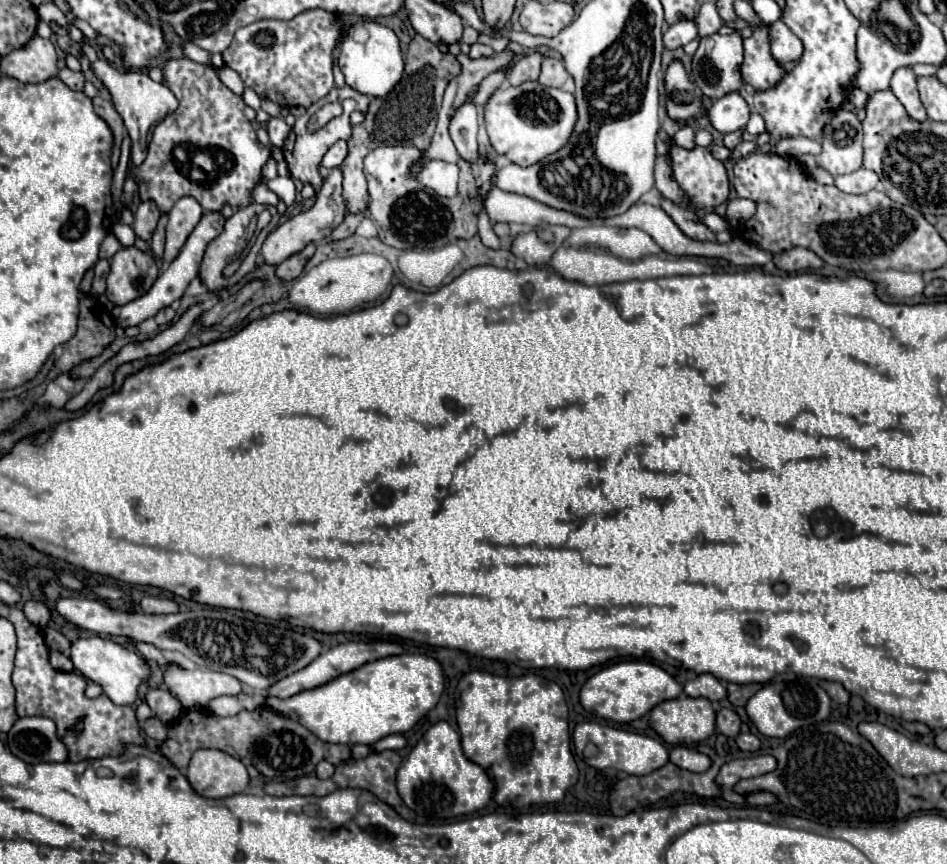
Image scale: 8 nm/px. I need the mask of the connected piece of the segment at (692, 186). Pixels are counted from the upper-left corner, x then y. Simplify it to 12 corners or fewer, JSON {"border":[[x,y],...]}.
{"border":[[672,145],[672,177],[692,209],[728,199],[724,163],[710,149]]}

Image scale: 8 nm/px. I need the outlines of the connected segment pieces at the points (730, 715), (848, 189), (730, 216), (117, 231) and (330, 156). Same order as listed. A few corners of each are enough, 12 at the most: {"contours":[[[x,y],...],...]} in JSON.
{"contours":[[[734,709],[718,711],[718,729],[726,737],[740,733],[740,717]],[[864,167],[834,177],[844,193],[866,193],[880,183],[878,175]],[[748,199],[728,201],[724,219],[732,227],[742,225],[756,213]],[[116,225],[114,235],[124,247],[134,245],[130,225]],[[336,141],[322,157],[322,165],[340,167],[348,155],[346,141]]]}

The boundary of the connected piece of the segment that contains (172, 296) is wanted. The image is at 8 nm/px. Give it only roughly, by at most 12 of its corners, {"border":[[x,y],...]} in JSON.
{"border":[[204,213],[178,257],[144,297],[114,307],[124,329],[180,299],[198,275],[224,215]]}

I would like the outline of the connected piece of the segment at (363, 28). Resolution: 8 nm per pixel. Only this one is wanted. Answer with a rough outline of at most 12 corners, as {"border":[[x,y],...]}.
{"border":[[354,23],[338,63],[346,83],[386,97],[404,59],[392,29]]}

